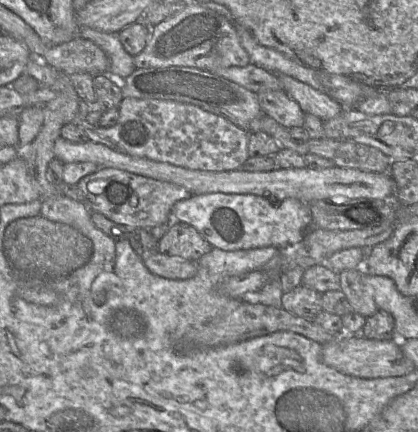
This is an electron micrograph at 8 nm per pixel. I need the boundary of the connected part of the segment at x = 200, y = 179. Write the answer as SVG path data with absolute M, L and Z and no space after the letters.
M61 136L55 141L54 155L56 159L64 164L92 162L102 168L115 168L155 180L180 185L192 195L210 193L253 194L264 197L271 203L278 203L284 199L293 198L305 204L326 200L351 200L360 198L390 200L393 197L395 198L395 182L389 172L372 173L336 166L326 169L276 169L270 172L190 170L165 162L134 157L106 145L91 141L73 143Z

